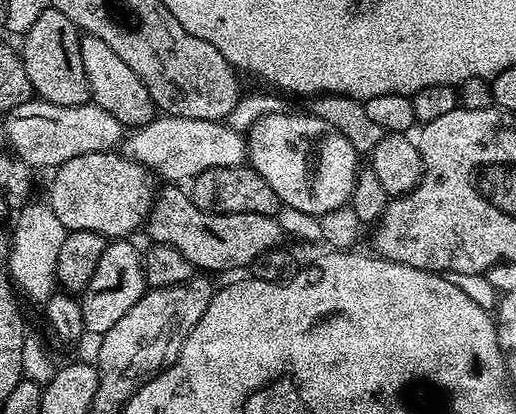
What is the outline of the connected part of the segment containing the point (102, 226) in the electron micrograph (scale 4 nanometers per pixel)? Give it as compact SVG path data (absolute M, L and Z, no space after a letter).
M119 152L73 156L73 160L54 167L52 174L49 201L57 220L68 231L92 230L106 240L123 240L138 226L140 229L157 193L151 171Z

